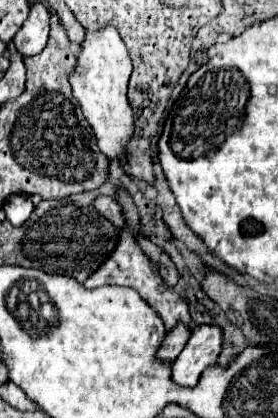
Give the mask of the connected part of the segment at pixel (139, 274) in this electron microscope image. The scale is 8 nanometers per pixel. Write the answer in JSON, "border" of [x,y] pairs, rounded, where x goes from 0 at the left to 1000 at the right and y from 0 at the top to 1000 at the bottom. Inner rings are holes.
{"border":[[[421,445],[414,450],[414,483],[442,498],[442,526],[450,526],[450,541],[428,545],[428,565],[421,565],[421,589],[406,593],[406,603],[392,608],[392,617],[378,617],[378,627],[363,632],[363,641],[349,641],[349,651],[335,651],[306,675],[299,684],[306,689],[349,689],[349,684],[385,684],[385,679],[421,679],[421,684],[464,684],[464,689],[486,689],[507,713],[522,722],[536,722],[565,751],[594,766],[594,780],[601,789],[615,789],[629,780],[637,766],[680,775],[687,761],[680,761],[680,737],[673,737],[673,722],[629,703],[579,665],[572,656],[572,641],[565,632],[507,598],[493,569],[514,565],[514,536],[507,536],[507,517],[500,517],[500,502],[478,483],[478,469],[442,450],[442,445]]]}

